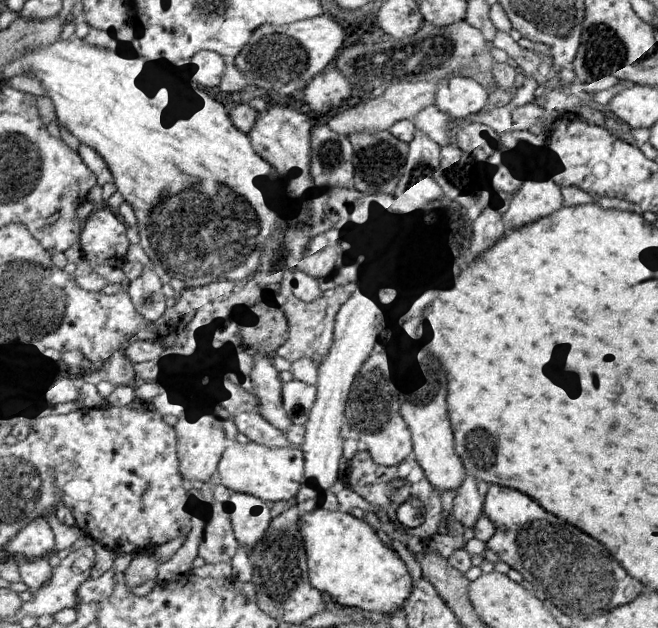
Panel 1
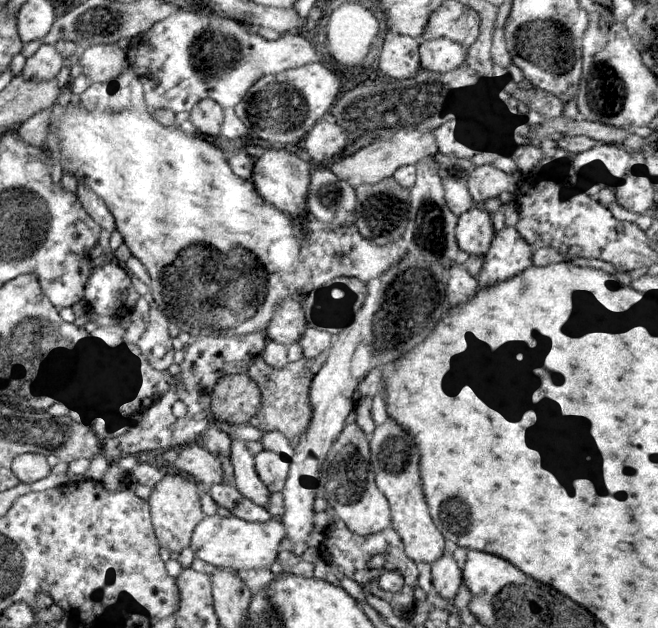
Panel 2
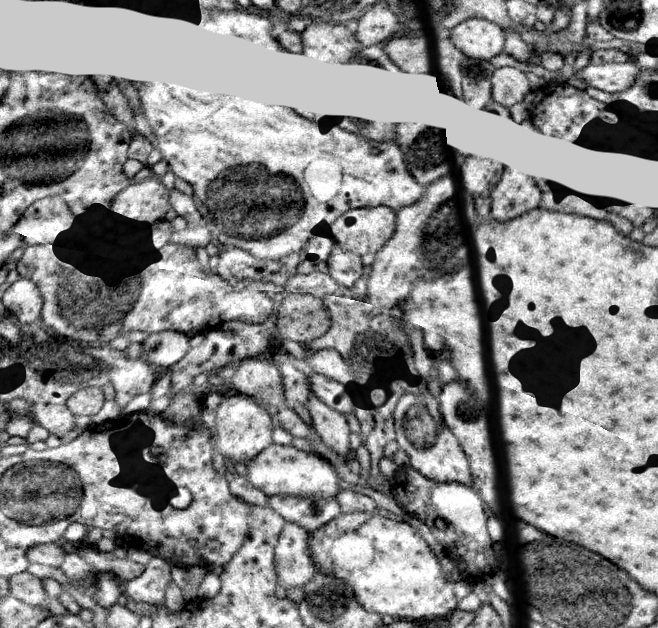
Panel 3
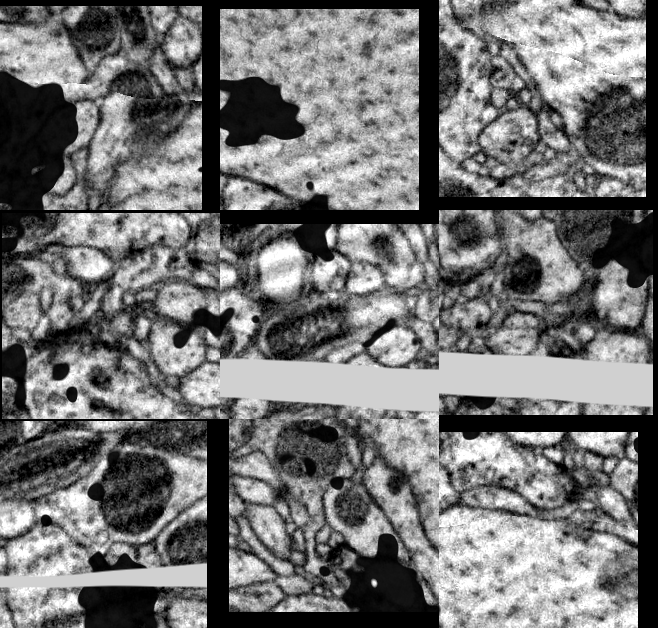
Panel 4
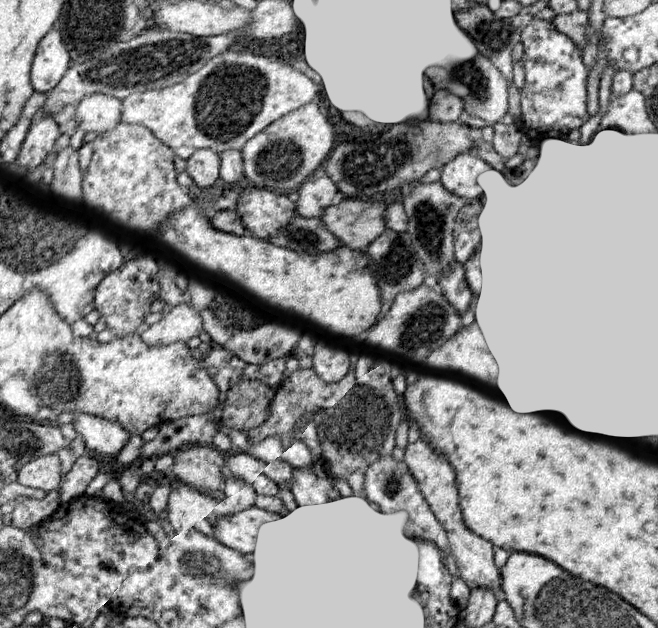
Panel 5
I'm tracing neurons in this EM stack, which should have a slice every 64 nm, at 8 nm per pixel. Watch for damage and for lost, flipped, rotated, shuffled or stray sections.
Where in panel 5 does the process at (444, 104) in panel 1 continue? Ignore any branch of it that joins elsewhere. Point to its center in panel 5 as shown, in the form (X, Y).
(467, 176)

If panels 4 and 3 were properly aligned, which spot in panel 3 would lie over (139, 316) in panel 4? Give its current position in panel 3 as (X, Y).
(209, 393)

